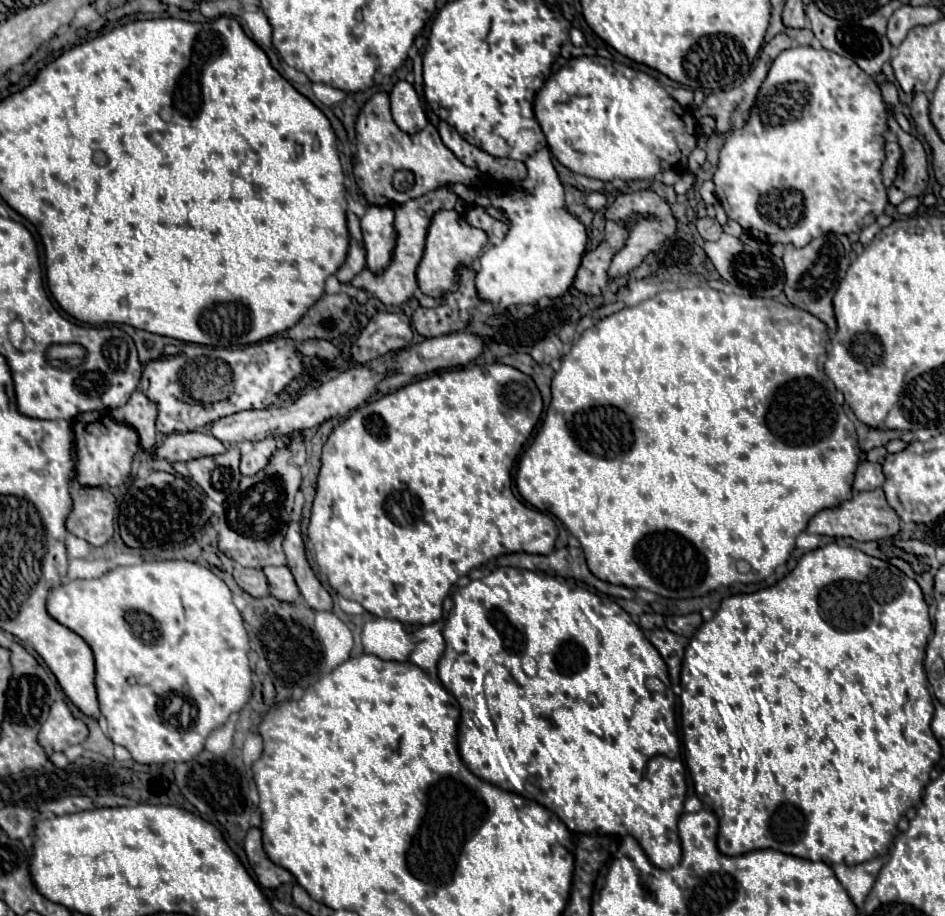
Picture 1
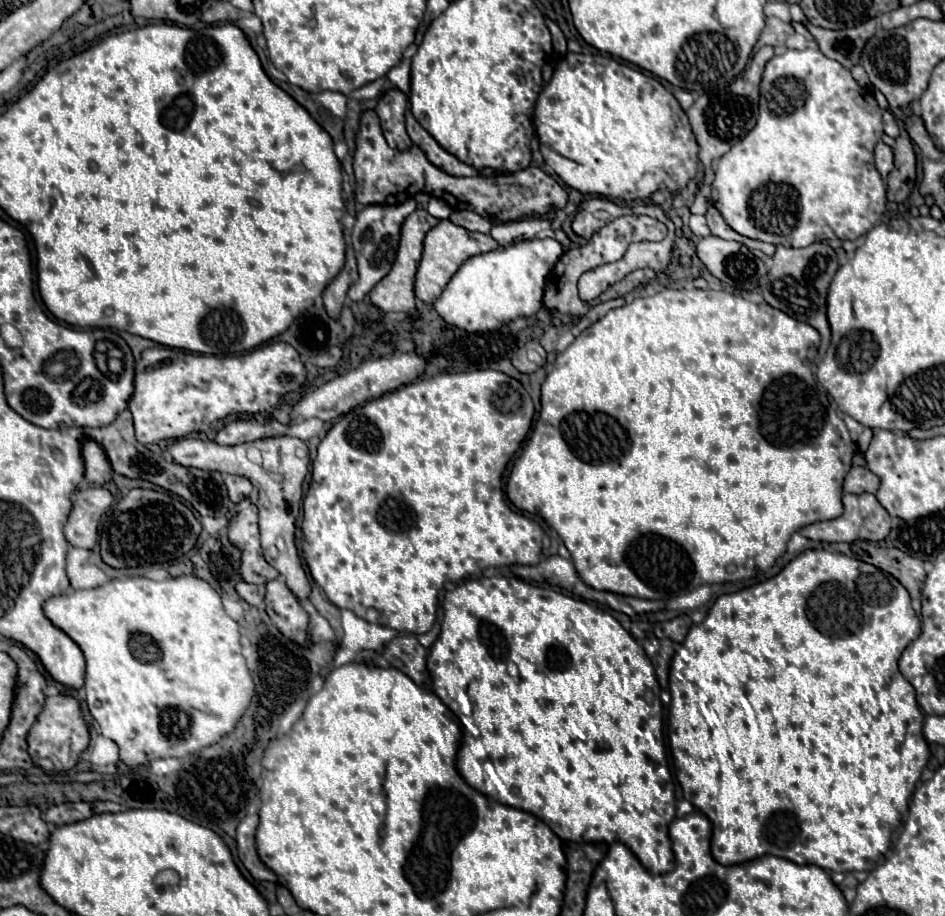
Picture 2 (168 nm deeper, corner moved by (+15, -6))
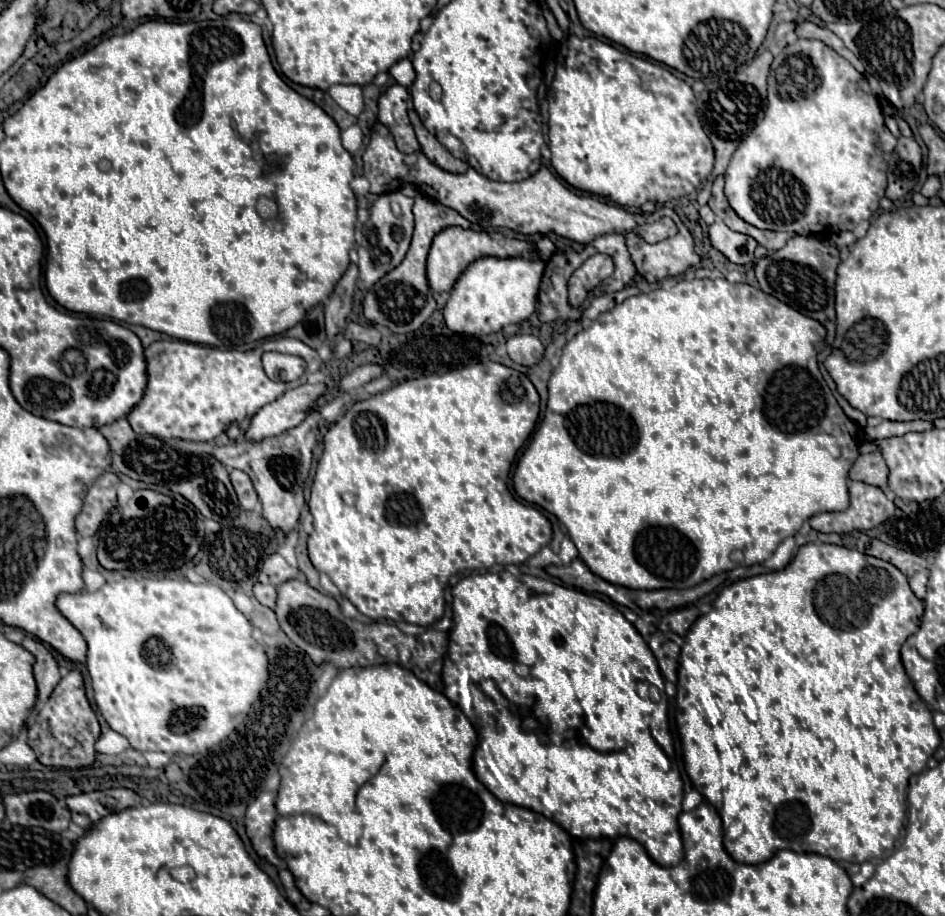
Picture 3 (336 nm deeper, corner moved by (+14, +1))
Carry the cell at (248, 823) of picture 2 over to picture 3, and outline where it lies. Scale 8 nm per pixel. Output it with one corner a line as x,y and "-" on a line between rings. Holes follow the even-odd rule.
276,791
260,793
246,811
246,833
256,853
268,859
272,865
280,865
280,857
274,849
274,821
276,821

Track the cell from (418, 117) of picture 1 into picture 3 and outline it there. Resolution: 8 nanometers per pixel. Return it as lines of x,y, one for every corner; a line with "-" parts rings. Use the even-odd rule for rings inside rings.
392,85
386,93
382,93
380,101
380,123
390,129
390,133
396,139
396,145
402,153
416,153
420,151
420,145
416,141
414,129
408,121
408,89
402,85

